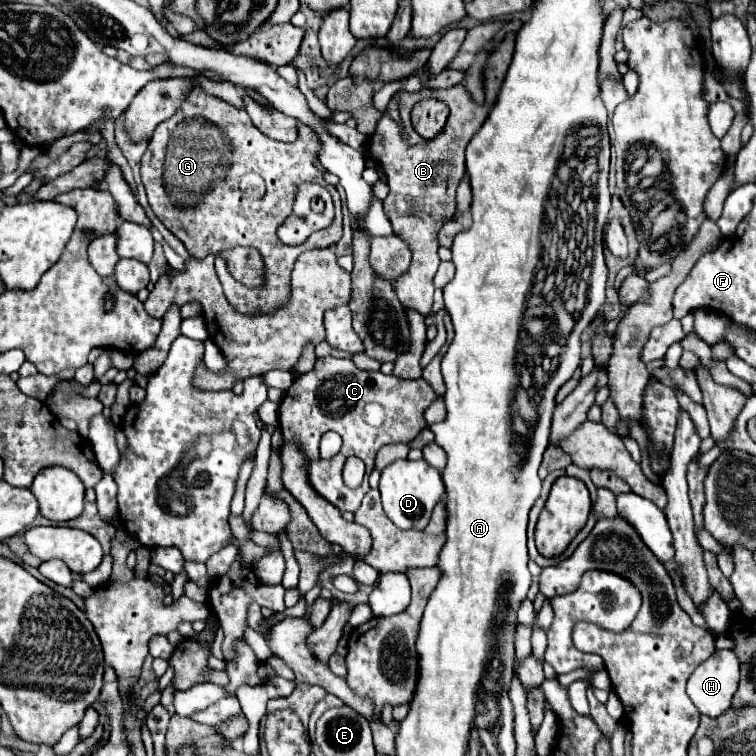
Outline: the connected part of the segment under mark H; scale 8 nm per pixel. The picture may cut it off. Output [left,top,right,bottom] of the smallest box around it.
[687,649,739,717]

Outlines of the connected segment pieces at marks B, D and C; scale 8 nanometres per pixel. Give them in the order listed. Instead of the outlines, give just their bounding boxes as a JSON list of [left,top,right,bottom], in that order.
[[365,83,489,317],[379,459,445,531],[279,357,435,511]]

